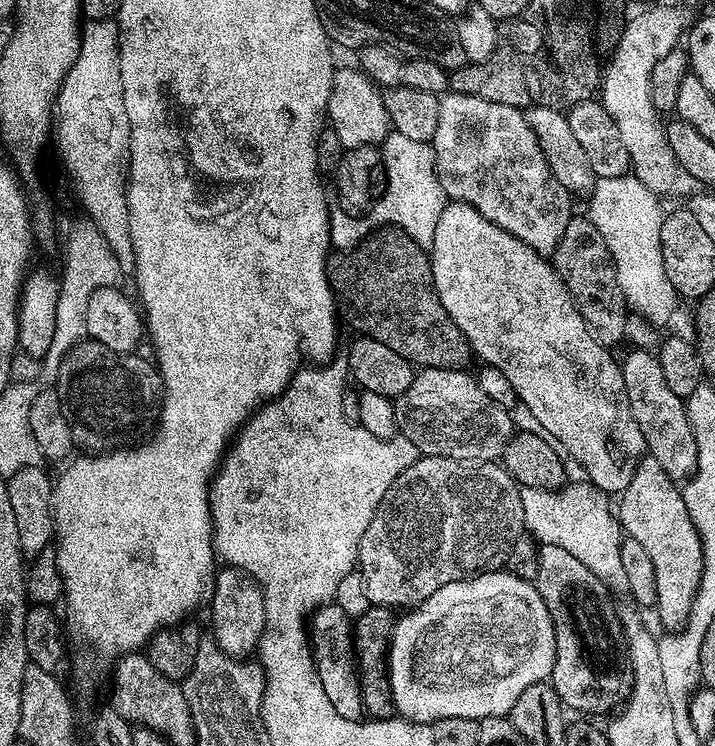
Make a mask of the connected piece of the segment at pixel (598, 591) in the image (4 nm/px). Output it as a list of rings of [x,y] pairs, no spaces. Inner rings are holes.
[[[540,544],[534,561],[535,568],[534,583],[538,594],[542,594],[542,602],[546,602],[546,610],[550,610],[556,635],[556,653],[550,677],[553,690],[558,694],[565,709],[572,711],[573,708],[576,712],[611,713],[617,706],[623,705],[630,691],[630,672],[629,669],[628,672],[624,669],[625,661],[612,660],[612,632],[619,633],[622,628],[618,612],[616,616],[616,608],[612,605],[613,593],[608,585],[590,570],[586,570],[586,566],[582,566],[582,562],[574,558],[574,554],[562,550],[562,546]]]

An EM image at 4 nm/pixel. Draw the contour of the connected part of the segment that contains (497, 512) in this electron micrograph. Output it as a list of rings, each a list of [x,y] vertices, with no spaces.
[[[421,455],[386,490],[366,534],[362,534],[358,571],[366,582],[369,605],[408,610],[450,582],[503,569],[514,542],[525,531],[520,489],[499,463]]]

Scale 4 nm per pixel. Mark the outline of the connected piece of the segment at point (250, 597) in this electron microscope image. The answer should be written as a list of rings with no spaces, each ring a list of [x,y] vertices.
[[[221,567],[216,573],[216,581],[212,587],[210,608],[211,604],[212,632],[216,635],[214,637],[216,647],[228,656],[251,657],[257,651],[266,622],[264,595],[256,581],[239,568]]]

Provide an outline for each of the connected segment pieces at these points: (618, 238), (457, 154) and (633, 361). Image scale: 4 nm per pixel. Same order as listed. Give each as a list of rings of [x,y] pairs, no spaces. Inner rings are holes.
[[[629,174],[597,179],[587,200],[586,215],[598,234],[602,234],[608,253],[612,255],[618,286],[628,301],[629,309],[652,324],[670,323],[678,297],[674,286],[670,286],[670,278],[666,278],[666,266],[662,262],[660,235],[666,212],[660,209],[661,197],[642,186],[638,177]]]
[[[453,91],[441,95],[439,101],[438,130],[434,130],[430,143],[432,153],[436,155],[436,173],[445,197],[449,201],[469,204],[478,210],[478,214],[482,214],[482,218],[514,234],[514,238],[526,242],[526,246],[530,246],[538,255],[551,257],[562,234],[566,234],[566,226],[572,221],[573,197],[560,185],[558,178],[554,178],[525,113],[514,106]]]
[[[636,348],[620,364],[622,378],[626,382],[626,394],[632,407],[634,418],[644,435],[646,452],[658,460],[662,470],[675,482],[684,482],[696,471],[698,446],[688,421],[685,397],[674,394],[662,374],[660,357],[655,351],[647,352]]]

